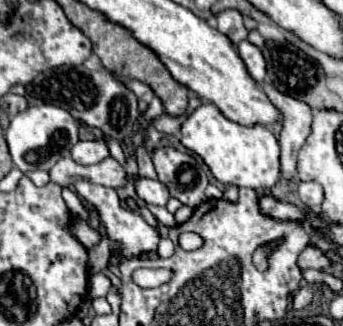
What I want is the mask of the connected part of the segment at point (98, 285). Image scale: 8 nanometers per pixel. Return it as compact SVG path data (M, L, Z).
M96 273L90 277L90 283L88 283L88 297L96 299L96 297L106 297L108 291L110 291L112 283L110 279L104 275L104 273Z

